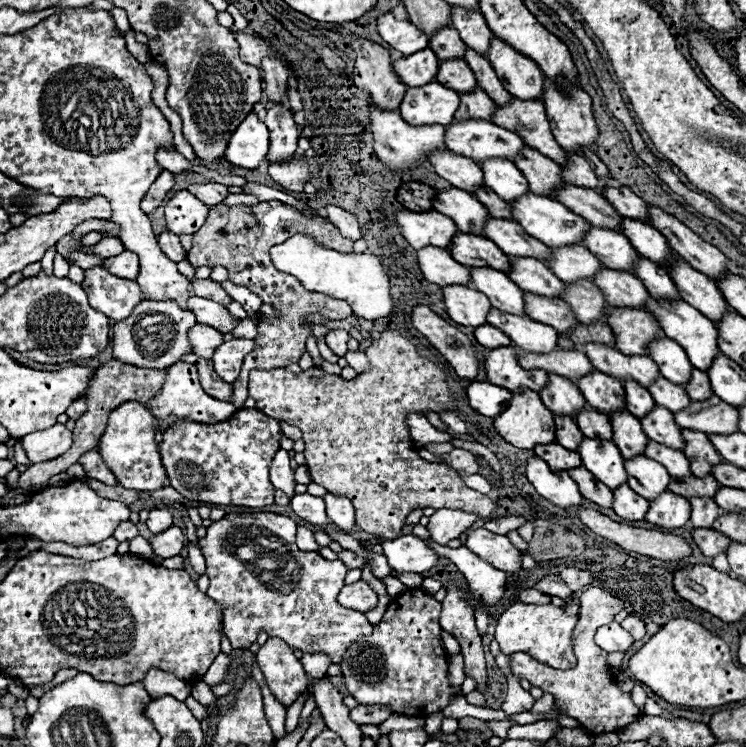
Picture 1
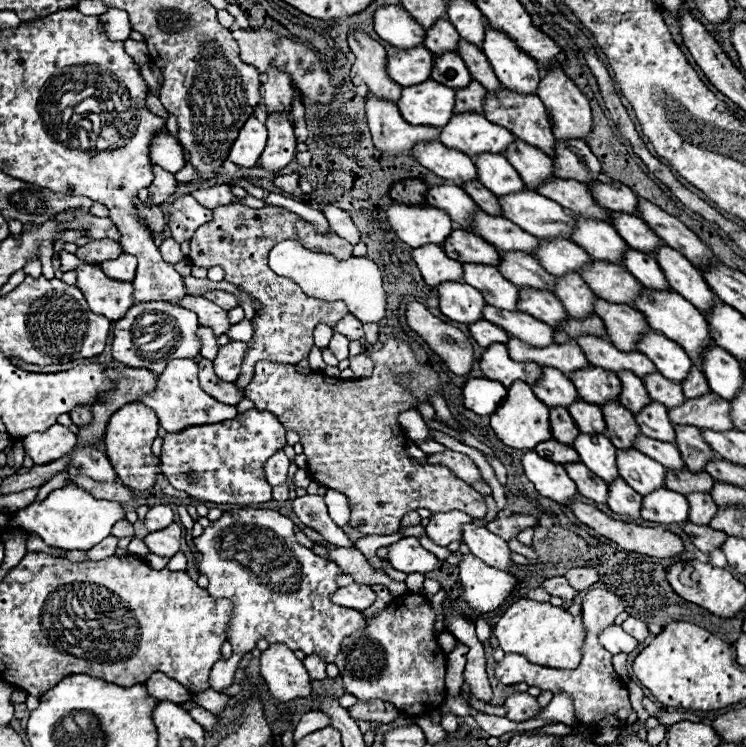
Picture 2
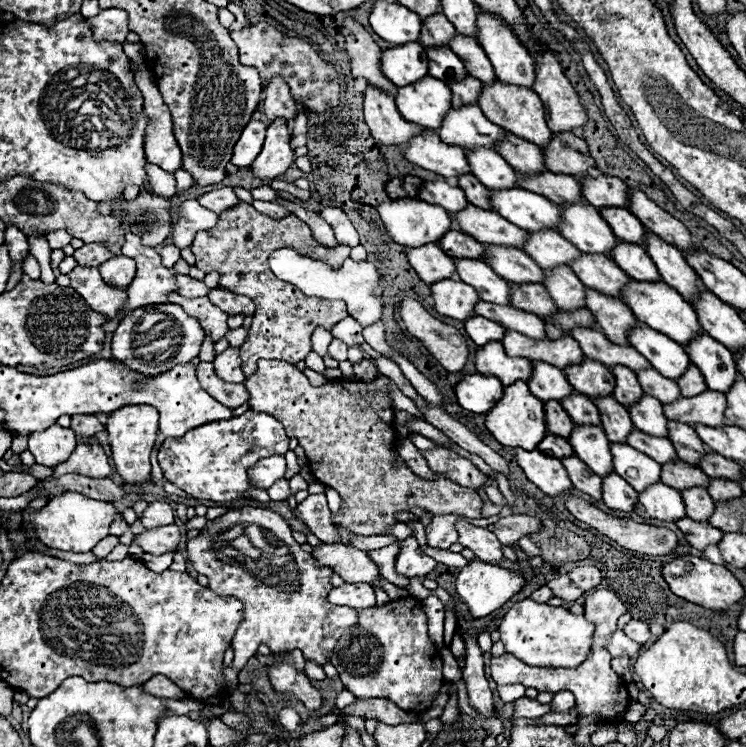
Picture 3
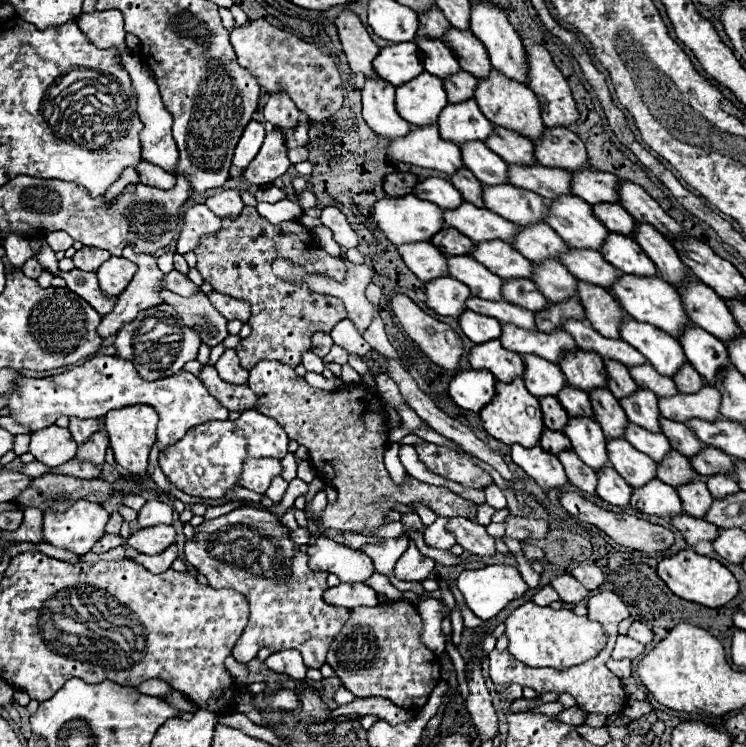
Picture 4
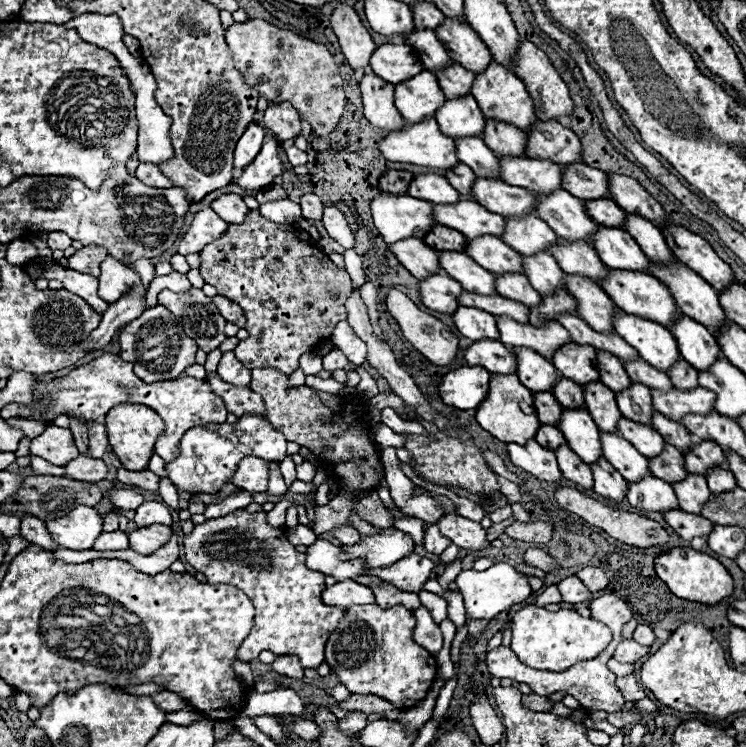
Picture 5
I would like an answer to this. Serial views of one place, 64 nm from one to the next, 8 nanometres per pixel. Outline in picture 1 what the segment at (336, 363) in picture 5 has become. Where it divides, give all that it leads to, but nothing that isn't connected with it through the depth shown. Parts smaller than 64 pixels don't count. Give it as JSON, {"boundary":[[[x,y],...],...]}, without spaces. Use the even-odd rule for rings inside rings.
{"boundary":[[[332,330],[328,336],[326,336],[326,344],[330,346],[330,350],[338,356],[344,356],[348,352],[346,348],[346,342],[348,342],[350,334],[344,332],[344,330]]]}

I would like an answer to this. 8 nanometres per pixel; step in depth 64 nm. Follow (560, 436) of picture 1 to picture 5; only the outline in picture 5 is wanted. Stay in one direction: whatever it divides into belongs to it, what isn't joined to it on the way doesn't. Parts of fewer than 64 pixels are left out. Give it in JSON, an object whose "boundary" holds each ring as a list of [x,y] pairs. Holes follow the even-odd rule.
{"boundary":[[[532,392],[532,398],[534,398],[534,408],[538,412],[540,422],[556,426],[562,414],[562,406],[556,402],[556,398],[552,398],[550,392]]]}

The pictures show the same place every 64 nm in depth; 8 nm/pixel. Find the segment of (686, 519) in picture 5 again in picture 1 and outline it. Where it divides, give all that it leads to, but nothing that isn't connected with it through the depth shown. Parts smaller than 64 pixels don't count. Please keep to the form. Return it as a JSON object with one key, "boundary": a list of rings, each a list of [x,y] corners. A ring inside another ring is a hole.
{"boundary":[[[690,528],[690,530],[692,530],[694,542],[698,544],[698,548],[702,550],[704,556],[714,558],[714,556],[720,554],[720,552],[726,552],[726,548],[728,548],[728,544],[730,544],[730,538],[728,538],[728,536],[716,532],[716,530],[712,530],[712,528],[708,528],[708,530]]]}

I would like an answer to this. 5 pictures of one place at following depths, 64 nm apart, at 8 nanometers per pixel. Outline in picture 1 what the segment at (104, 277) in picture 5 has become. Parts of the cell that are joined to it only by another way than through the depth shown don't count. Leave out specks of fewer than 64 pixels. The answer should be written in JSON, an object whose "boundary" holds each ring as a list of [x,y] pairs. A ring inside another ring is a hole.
{"boundary":[[[124,250],[122,254],[104,260],[104,268],[118,276],[118,278],[126,278],[126,280],[134,280],[138,274],[138,256],[134,252]]]}

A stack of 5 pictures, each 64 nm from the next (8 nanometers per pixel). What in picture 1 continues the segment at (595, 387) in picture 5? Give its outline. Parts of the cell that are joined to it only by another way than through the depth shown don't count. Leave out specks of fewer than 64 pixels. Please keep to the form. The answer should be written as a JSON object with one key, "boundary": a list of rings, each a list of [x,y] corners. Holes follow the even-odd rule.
{"boundary":[[[628,410],[612,412],[610,424],[612,424],[612,442],[620,448],[624,458],[644,454],[644,442],[648,442],[648,438],[642,432],[640,420],[636,416],[628,414]]]}

